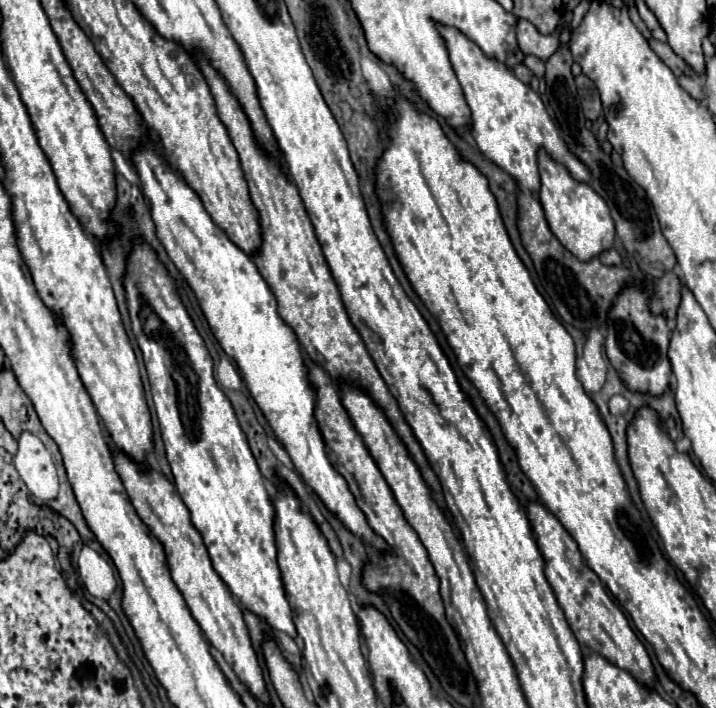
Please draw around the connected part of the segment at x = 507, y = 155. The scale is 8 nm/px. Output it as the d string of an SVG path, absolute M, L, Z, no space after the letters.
M438 25L438 31L446 41L450 63L470 107L470 133L478 149L500 169L510 173L522 189L532 193L538 193L540 189L536 167L536 153L540 147L544 147L552 159L566 165L574 179L588 181L588 169L584 169L584 165L580 165L580 161L576 161L576 157L568 153L556 125L546 113L542 99L528 85L524 85L506 63L488 57L472 39L468 39L456 27Z

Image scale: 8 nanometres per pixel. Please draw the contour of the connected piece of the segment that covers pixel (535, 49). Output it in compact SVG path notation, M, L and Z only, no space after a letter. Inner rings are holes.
M566 11L560 19L557 30L552 35L540 35L536 33L536 27L530 21L520 19L516 27L516 37L520 51L524 55L536 55L542 61L548 61L552 53L558 49L560 29L564 24L569 24L572 19L572 11Z

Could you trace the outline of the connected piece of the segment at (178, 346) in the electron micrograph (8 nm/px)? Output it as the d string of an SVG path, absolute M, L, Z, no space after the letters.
M136 241L128 265L126 265L126 299L132 319L132 331L144 355L144 365L148 371L152 399L166 445L166 457L174 473L174 485L178 483L178 493L186 507L190 509L192 523L204 537L212 565L216 573L224 579L236 601L256 617L260 617L268 627L296 639L296 629L292 623L292 609L286 599L282 573L276 557L276 533L274 533L274 501L270 499L256 459L248 447L248 441L238 425L234 409L226 395L218 389L212 373L210 353L198 335L192 319L188 317L180 297L172 287L164 265L158 261L156 253L144 243Z

